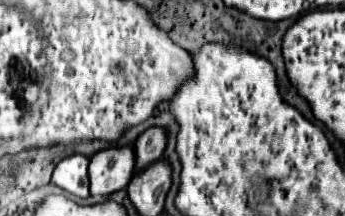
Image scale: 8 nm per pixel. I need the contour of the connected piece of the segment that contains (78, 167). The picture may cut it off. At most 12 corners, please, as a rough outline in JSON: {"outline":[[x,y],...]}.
{"outline":[[71,155],[57,163],[51,183],[89,197],[89,159]]}

